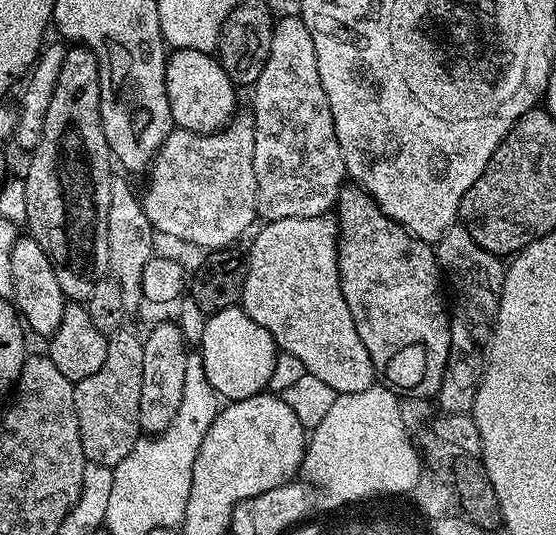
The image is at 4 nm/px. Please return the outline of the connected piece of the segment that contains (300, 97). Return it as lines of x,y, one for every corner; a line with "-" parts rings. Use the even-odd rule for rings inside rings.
275,19
274,36
270,40
270,56
262,76
251,87
254,120
254,176
256,177
256,213
264,222
290,220
290,216
318,216
329,213
336,205
341,186
346,182
344,157
334,132
334,116
322,88
322,76
318,76
318,56
314,52
314,40
304,19

